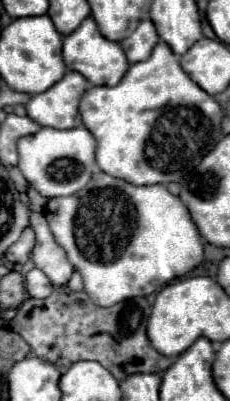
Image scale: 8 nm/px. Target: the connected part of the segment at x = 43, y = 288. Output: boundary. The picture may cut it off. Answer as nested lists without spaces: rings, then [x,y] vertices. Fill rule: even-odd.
[[[31,268],[25,276],[25,288],[29,292],[31,298],[47,298],[53,292],[53,284],[51,280],[39,270],[39,268]]]

